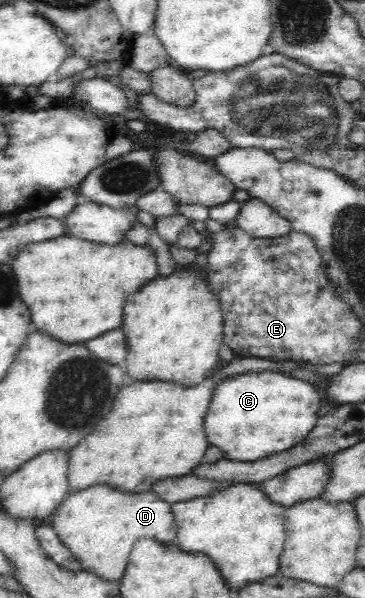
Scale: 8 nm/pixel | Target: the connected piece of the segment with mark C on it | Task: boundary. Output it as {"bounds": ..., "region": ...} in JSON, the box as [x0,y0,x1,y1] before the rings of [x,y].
{"bounds":[204,371,323,462],"region":[[[272,371],[238,374],[216,386],[204,417],[204,432],[207,441],[224,452],[224,458],[254,462],[302,442],[316,426],[323,404],[321,391],[291,374]]]}

